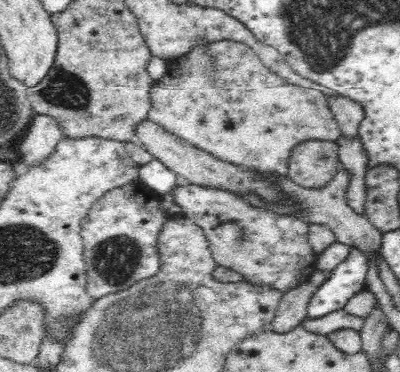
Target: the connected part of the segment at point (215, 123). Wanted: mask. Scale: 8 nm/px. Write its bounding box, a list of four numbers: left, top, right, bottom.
[147,40,341,176]

